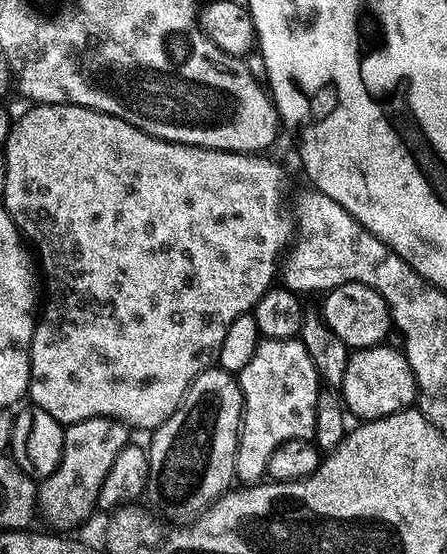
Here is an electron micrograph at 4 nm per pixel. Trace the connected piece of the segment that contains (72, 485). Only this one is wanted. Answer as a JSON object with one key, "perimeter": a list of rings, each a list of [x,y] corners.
{"perimeter":[[[85,419],[79,423],[69,424],[63,430],[62,436],[64,437],[64,445],[62,446],[60,465],[56,465],[53,473],[47,479],[41,480],[36,487],[37,510],[54,526],[51,527],[54,529],[62,529],[58,527],[78,527],[93,511],[96,511],[100,489],[104,485],[108,469],[112,469],[120,449],[124,449],[126,444],[131,442],[132,431],[118,419]]]}

